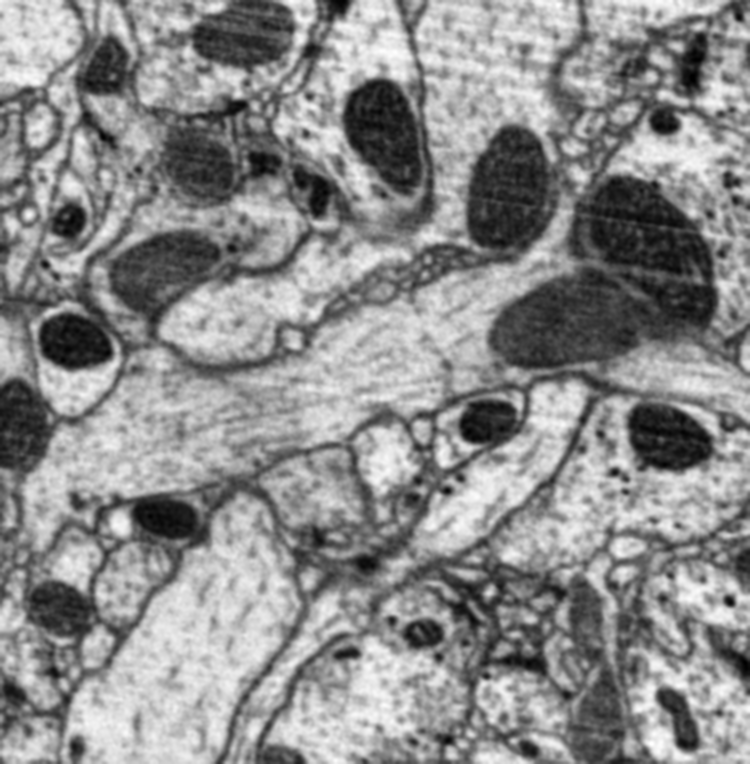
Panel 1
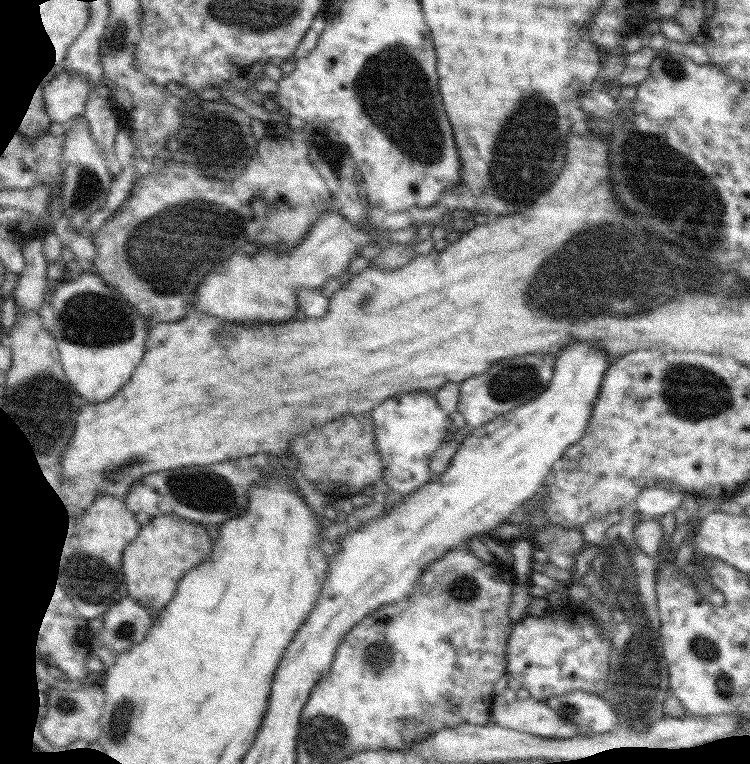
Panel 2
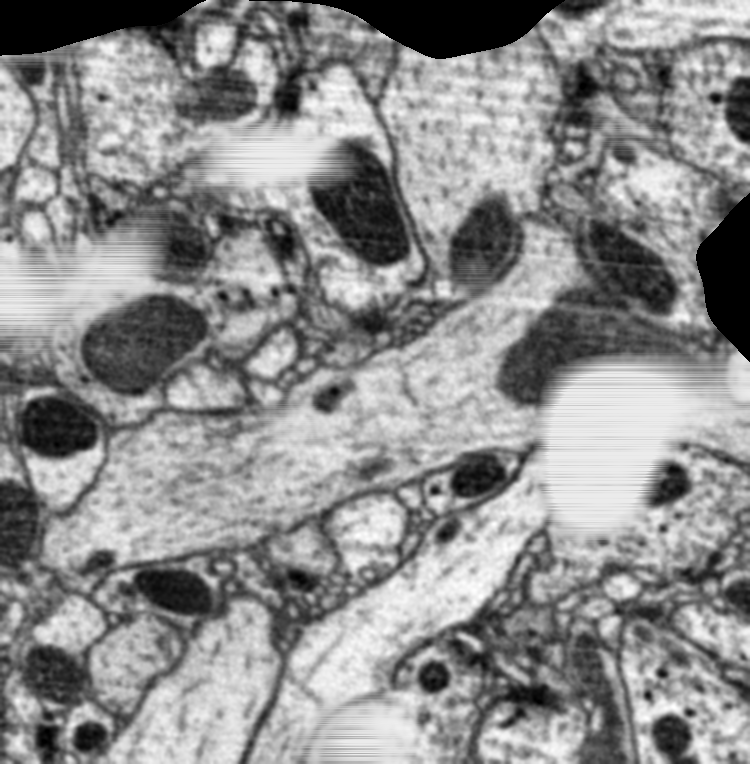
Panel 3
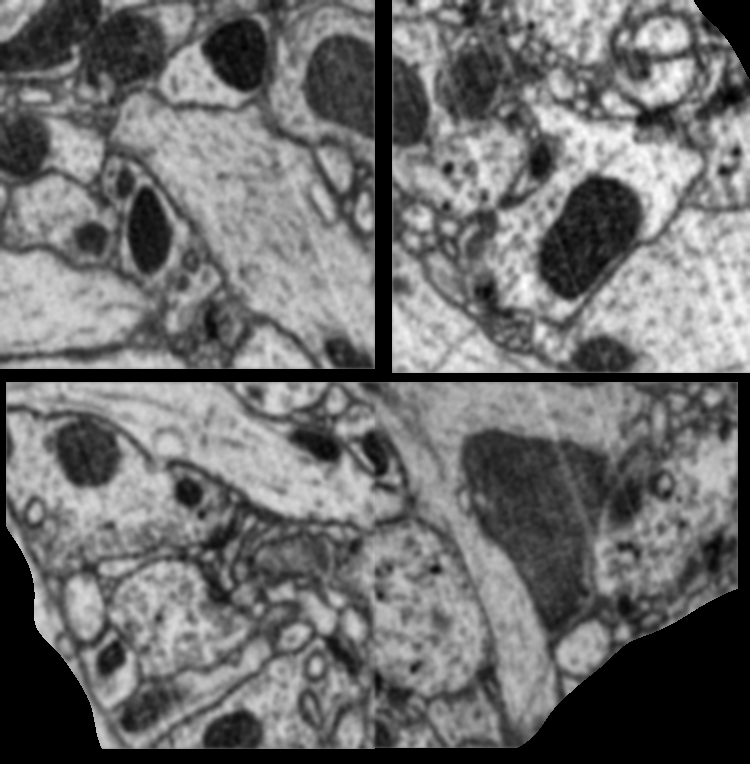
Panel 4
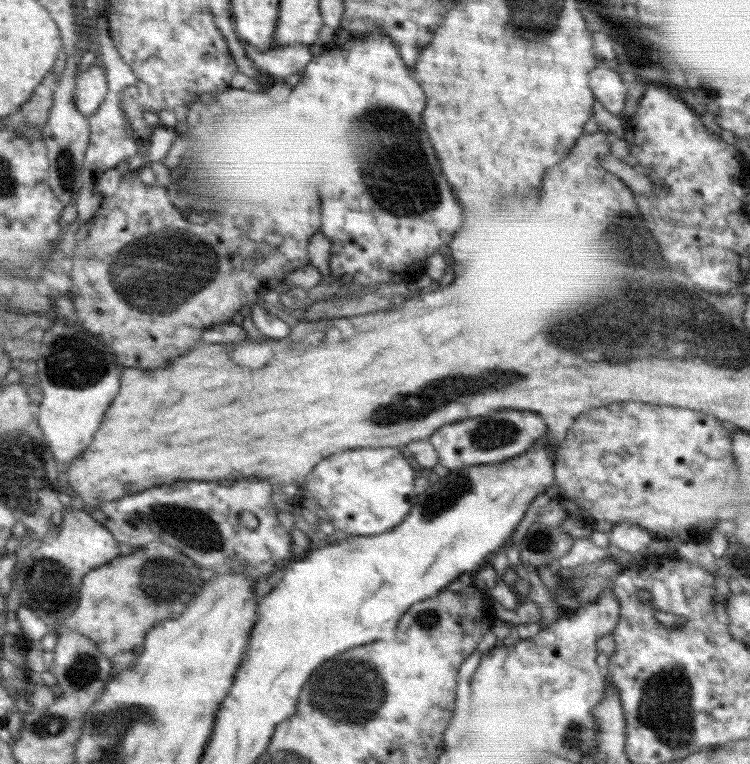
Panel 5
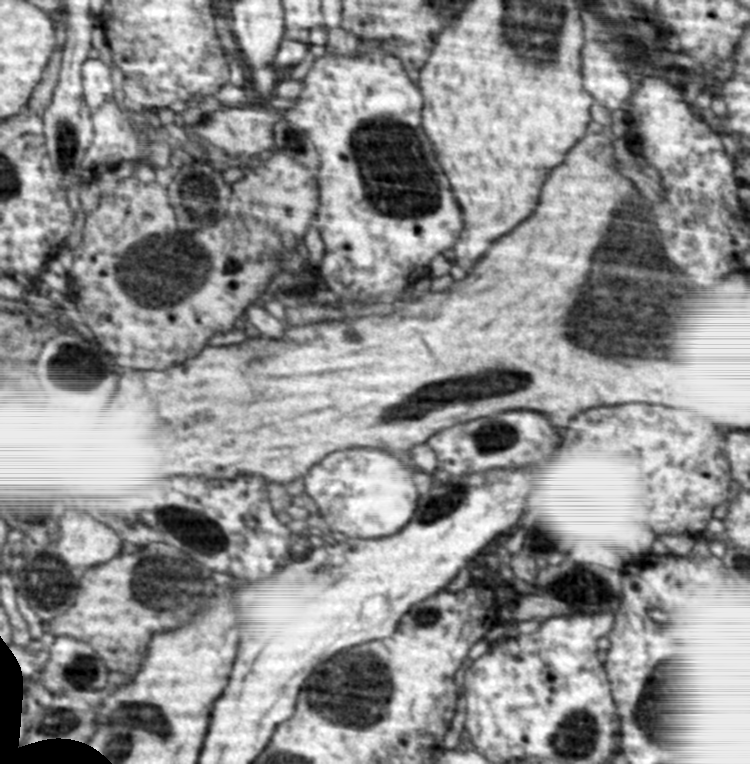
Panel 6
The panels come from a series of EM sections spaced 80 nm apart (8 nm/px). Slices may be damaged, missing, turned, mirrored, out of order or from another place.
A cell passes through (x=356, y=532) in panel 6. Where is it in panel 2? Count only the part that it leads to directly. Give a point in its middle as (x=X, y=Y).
(x=409, y=428)

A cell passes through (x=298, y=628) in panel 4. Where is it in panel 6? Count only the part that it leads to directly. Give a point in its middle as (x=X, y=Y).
(x=544, y=694)

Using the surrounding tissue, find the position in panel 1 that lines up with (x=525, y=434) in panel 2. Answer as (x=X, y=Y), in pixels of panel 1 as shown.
(x=497, y=476)

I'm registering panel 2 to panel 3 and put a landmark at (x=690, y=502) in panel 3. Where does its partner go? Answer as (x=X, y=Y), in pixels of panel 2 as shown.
(x=726, y=416)

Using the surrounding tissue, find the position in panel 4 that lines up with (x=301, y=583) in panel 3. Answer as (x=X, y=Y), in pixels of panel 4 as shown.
(x=208, y=337)

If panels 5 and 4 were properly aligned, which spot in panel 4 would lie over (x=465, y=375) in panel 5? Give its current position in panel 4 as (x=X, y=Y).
(x=403, y=401)

